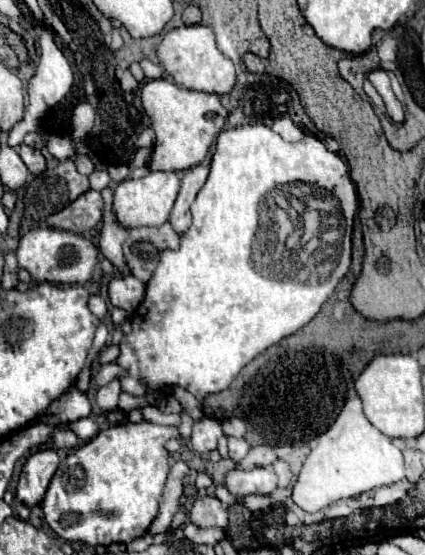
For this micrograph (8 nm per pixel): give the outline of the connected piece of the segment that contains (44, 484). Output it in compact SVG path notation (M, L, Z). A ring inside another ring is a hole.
M42 449L32 453L20 473L16 487L16 497L26 505L38 505L48 489L48 483L58 467L58 455L52 449Z

